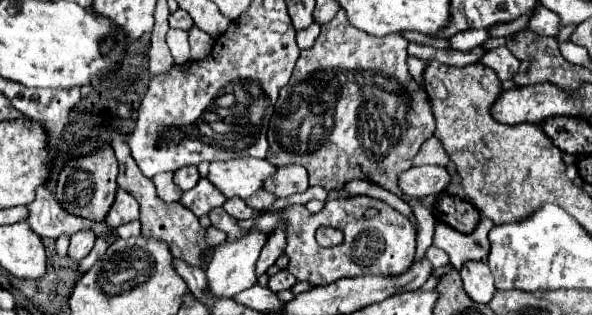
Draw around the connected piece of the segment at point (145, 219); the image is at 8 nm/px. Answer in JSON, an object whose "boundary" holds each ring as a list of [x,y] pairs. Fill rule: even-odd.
{"boundary":[[[114,131],[112,135],[112,149],[116,153],[116,159],[120,163],[120,175],[118,175],[118,187],[132,193],[136,197],[136,201],[140,203],[140,223],[142,223],[142,235],[146,239],[158,239],[162,243],[166,243],[170,247],[170,253],[176,255],[178,259],[184,259],[186,263],[198,265],[196,255],[200,255],[200,251],[208,249],[208,245],[204,243],[204,229],[198,223],[198,217],[188,211],[180,201],[176,203],[164,203],[158,195],[156,195],[156,187],[154,183],[140,173],[140,167],[136,165],[136,161],[130,155],[130,147],[126,143],[126,135],[122,131]]]}

